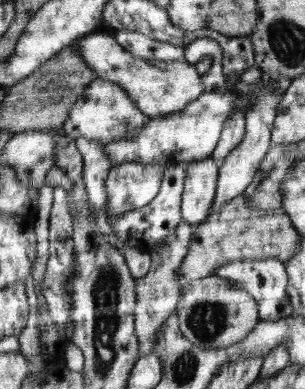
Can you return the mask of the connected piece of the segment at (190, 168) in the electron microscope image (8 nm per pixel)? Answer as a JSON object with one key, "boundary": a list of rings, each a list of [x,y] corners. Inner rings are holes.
{"boundary":[[[207,156],[185,162],[180,211],[182,220],[193,228],[209,218],[217,194],[219,162]]]}

